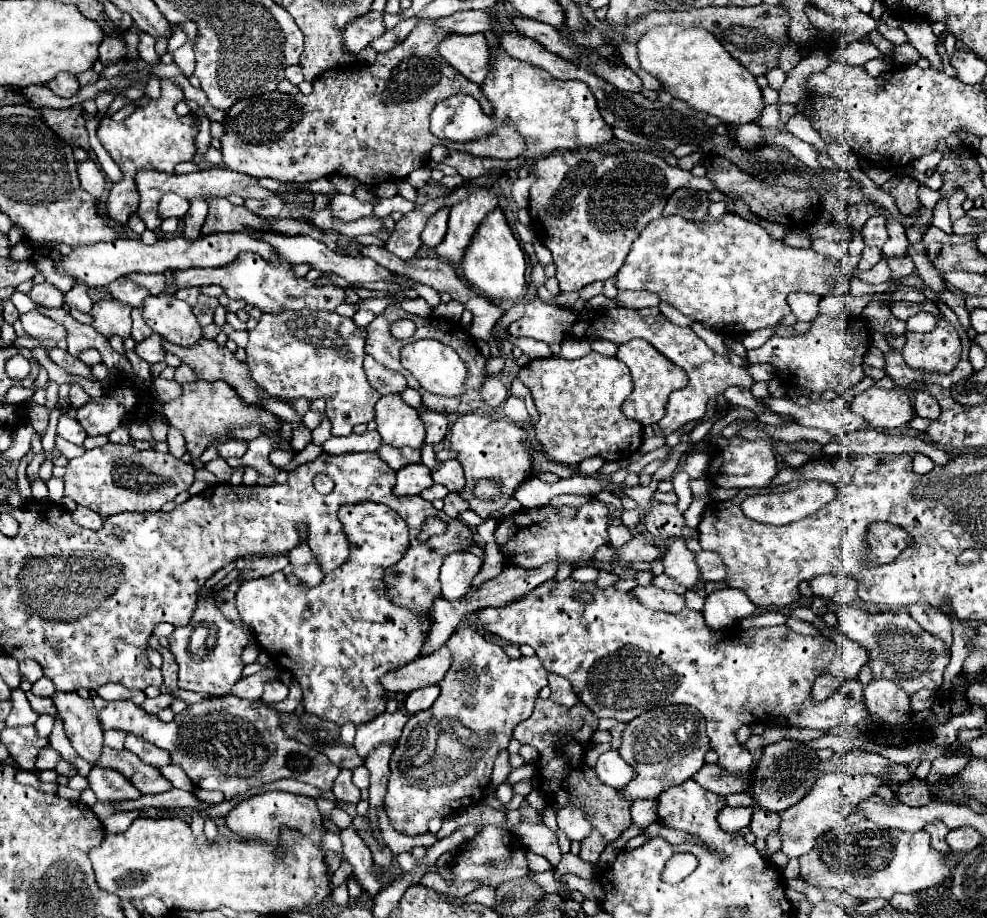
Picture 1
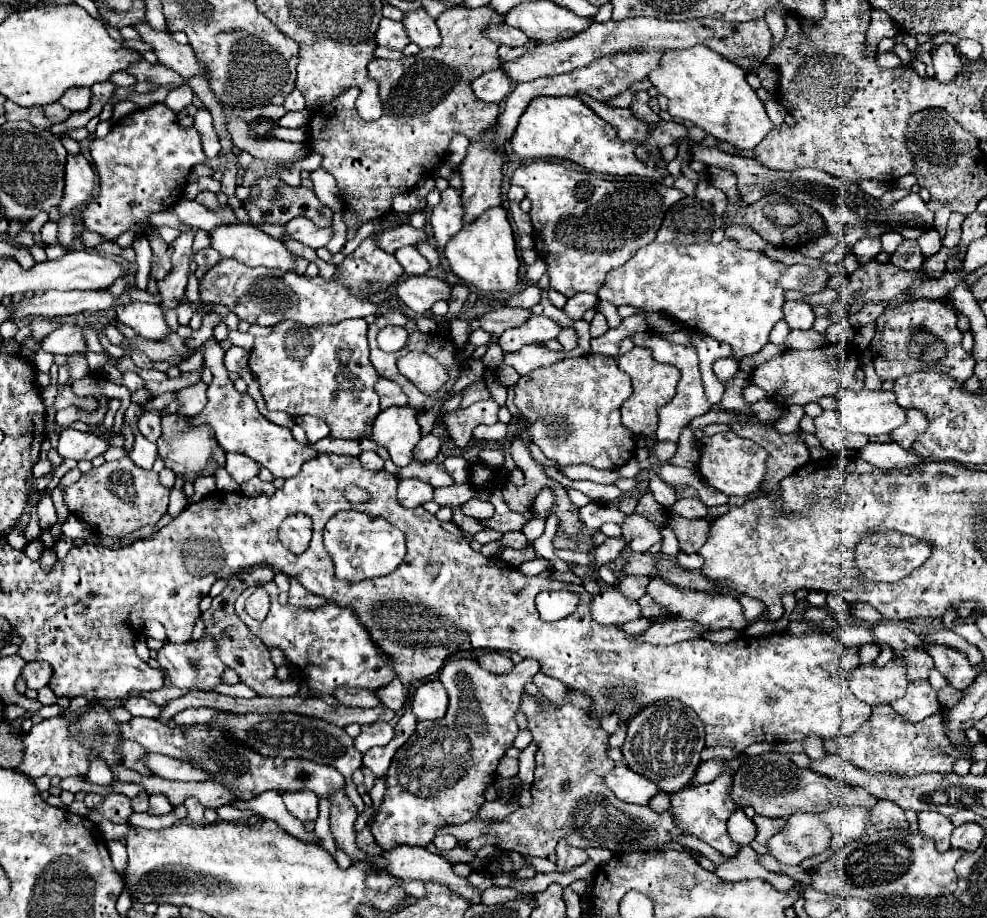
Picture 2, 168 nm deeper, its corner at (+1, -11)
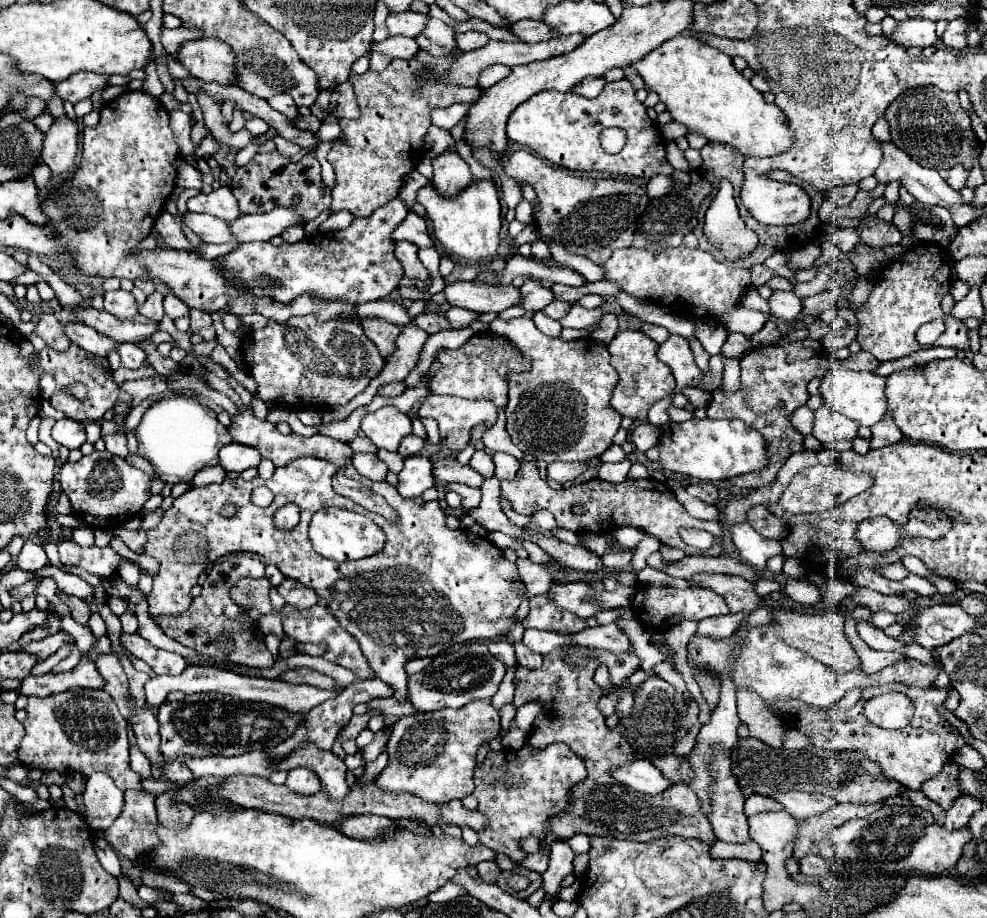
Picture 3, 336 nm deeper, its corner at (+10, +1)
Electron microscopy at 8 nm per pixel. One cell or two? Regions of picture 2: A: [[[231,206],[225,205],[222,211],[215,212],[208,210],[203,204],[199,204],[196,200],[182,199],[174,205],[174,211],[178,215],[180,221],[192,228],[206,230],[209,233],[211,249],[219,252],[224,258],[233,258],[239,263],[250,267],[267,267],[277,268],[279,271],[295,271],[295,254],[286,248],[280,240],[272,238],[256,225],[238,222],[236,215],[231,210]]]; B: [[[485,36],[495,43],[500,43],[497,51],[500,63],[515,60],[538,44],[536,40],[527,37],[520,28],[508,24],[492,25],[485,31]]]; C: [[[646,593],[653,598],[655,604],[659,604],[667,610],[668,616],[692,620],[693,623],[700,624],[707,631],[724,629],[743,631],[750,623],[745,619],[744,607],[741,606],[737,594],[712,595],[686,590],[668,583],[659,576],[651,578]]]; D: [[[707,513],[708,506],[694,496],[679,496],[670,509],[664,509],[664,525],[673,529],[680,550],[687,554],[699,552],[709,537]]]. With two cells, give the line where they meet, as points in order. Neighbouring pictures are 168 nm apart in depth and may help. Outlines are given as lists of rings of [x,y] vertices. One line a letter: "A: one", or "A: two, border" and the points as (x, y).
A: two, border (239, 222), (216, 225), (207, 232)
B: two, border (532, 40), (522, 46), (500, 45)
C: one
D: two, border (669, 509), (688, 518), (704, 518)

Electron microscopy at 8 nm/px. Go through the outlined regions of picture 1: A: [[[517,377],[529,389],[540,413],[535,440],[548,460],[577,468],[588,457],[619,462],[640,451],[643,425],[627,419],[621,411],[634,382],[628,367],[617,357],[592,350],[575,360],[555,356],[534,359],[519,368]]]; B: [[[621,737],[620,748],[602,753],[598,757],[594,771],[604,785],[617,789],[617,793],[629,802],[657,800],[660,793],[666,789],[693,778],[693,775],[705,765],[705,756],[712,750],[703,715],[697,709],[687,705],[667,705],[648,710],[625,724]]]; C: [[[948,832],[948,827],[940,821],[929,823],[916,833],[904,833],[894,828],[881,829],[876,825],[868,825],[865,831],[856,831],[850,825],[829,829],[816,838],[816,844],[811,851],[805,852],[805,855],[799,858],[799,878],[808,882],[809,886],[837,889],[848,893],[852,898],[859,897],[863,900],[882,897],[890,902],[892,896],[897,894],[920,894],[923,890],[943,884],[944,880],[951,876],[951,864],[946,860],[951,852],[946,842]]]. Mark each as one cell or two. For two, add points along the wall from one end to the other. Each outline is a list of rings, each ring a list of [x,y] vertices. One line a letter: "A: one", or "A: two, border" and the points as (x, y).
A: one
B: two, border (617, 750), (620, 756), (634, 770), (634, 775), (623, 787), (617, 790)
C: two, border (922, 830), (930, 837), (930, 845), (935, 850), (948, 853)

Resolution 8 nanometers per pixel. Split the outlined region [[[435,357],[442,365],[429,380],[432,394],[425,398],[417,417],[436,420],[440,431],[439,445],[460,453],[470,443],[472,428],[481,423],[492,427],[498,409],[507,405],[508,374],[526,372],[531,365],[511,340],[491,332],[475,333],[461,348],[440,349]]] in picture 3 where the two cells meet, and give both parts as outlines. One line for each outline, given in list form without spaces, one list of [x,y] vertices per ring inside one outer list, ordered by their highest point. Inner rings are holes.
[[[491,332],[475,333],[461,348],[457,350],[440,349],[435,356],[441,368],[434,373],[429,380],[429,388],[432,394],[452,395],[466,399],[490,400],[498,408],[505,407],[508,400],[507,377],[510,372],[526,372],[531,369],[530,363],[523,359],[522,353],[511,340]]]
[[[431,394],[425,398],[425,402],[420,406],[420,409],[417,411],[417,417],[436,420],[440,431],[439,445],[444,445],[452,452],[460,453],[470,443],[473,427],[485,423],[489,428],[495,424],[498,409],[490,400],[483,398],[466,399],[459,396]]]

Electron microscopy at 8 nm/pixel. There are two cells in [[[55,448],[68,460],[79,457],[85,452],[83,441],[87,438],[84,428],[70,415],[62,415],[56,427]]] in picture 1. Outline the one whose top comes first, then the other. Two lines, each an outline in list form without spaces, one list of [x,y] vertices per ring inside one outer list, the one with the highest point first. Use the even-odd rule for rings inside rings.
[[[67,414],[62,415],[60,419],[58,419],[56,435],[76,446],[82,446],[83,441],[87,438],[84,428],[78,423],[75,416],[71,417]]]
[[[59,436],[55,437],[55,448],[60,451],[62,457],[65,457],[68,460],[79,457],[85,452],[84,446],[73,445]]]

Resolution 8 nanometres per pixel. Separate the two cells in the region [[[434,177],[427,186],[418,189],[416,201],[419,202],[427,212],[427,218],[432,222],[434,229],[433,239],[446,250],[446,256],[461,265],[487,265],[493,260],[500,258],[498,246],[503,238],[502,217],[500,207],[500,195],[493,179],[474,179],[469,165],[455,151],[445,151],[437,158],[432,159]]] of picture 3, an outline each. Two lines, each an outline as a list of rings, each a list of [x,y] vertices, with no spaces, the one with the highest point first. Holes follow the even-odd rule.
[[[445,151],[432,159],[434,177],[430,181],[433,190],[445,199],[454,199],[469,188],[474,176],[469,165],[455,151]]]
[[[477,179],[469,188],[454,199],[445,199],[433,190],[431,183],[418,189],[416,201],[427,212],[427,218],[434,229],[433,239],[446,250],[446,256],[461,265],[487,265],[500,258],[498,246],[503,238],[500,195],[493,179]]]

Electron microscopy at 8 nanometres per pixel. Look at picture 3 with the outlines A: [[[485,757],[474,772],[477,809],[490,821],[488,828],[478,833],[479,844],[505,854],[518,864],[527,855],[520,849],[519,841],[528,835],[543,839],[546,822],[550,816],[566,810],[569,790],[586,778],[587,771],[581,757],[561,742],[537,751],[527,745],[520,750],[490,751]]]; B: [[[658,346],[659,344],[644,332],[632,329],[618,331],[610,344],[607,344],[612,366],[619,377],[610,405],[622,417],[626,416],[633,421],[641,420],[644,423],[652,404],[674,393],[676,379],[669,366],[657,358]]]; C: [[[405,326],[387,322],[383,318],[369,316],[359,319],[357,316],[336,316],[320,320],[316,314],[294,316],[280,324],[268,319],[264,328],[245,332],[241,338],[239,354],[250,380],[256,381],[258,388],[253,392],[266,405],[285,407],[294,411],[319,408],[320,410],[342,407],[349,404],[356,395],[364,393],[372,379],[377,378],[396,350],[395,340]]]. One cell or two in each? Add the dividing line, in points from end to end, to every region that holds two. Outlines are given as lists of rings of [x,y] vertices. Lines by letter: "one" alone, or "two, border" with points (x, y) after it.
A: one
B: one
C: two, border (361, 319), (361, 329), (375, 346), (384, 363)

